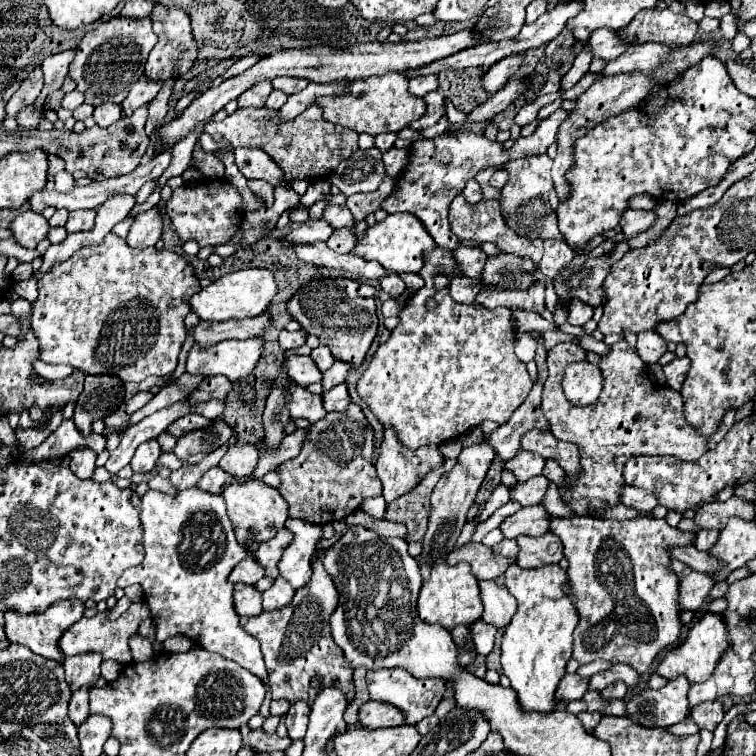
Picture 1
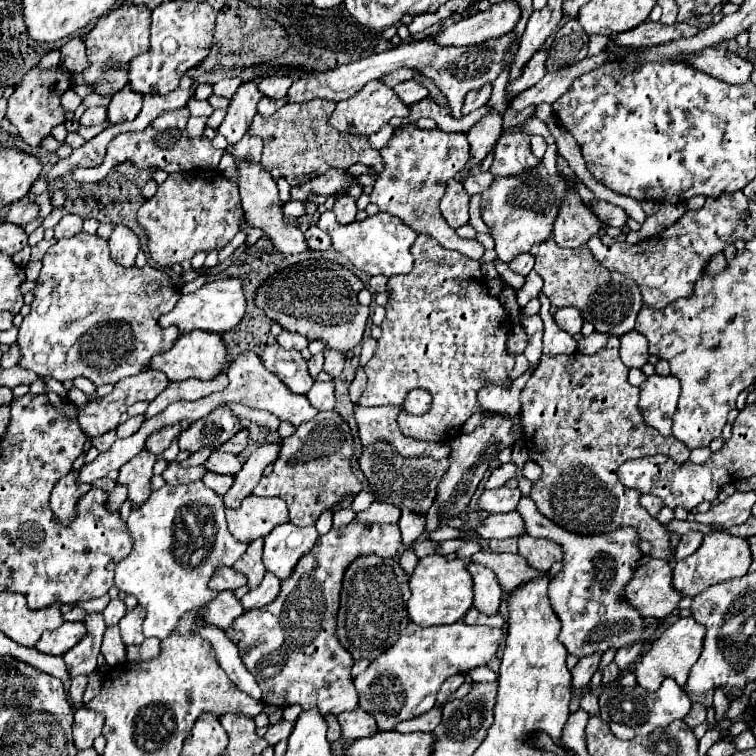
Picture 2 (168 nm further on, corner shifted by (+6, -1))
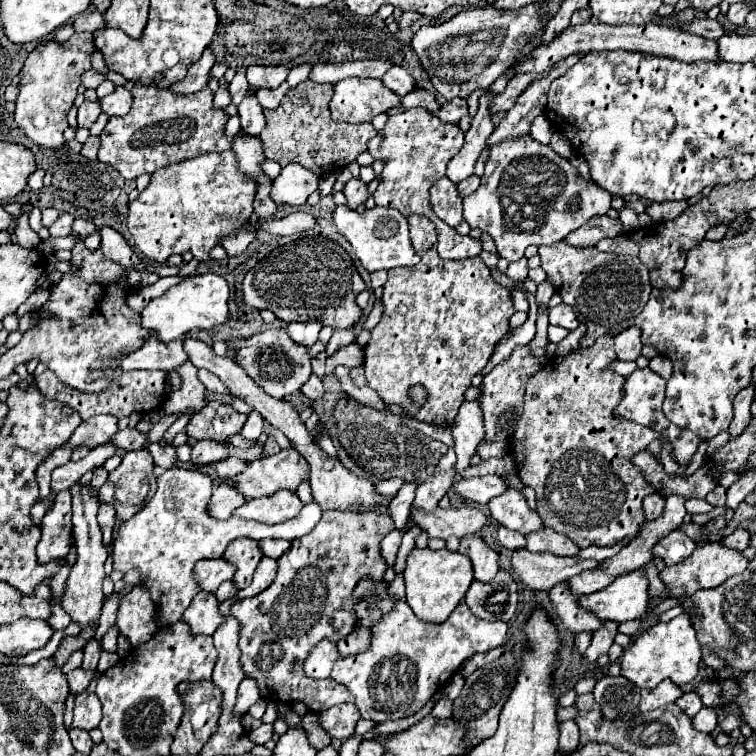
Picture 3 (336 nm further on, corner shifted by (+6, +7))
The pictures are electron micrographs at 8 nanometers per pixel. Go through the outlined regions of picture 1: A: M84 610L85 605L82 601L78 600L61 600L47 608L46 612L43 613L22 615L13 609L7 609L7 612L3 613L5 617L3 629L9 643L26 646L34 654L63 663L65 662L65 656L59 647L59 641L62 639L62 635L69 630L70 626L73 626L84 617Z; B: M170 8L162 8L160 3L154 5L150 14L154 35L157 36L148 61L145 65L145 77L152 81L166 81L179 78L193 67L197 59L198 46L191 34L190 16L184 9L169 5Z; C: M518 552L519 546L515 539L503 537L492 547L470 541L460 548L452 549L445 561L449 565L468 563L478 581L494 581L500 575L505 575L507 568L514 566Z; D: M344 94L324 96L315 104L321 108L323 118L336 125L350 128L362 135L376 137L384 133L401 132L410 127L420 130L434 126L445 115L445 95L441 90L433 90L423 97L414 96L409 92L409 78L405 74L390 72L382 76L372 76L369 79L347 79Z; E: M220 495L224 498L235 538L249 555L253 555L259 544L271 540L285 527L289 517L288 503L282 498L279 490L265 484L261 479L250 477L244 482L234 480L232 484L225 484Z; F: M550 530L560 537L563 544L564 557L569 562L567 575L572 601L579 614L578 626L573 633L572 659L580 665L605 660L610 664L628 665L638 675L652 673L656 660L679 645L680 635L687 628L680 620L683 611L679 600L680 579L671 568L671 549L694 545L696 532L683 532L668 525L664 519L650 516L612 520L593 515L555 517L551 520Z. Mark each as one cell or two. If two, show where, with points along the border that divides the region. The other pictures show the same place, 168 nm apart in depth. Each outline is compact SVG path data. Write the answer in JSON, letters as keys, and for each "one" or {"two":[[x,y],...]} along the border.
{"A":"one","B":"one","C":{"two":[[491,547],[490,549],[495,554],[514,559]]},"D":{"two":[[423,97],[422,99],[426,104],[425,110],[420,117],[408,126]]},"E":"one","F":"one"}

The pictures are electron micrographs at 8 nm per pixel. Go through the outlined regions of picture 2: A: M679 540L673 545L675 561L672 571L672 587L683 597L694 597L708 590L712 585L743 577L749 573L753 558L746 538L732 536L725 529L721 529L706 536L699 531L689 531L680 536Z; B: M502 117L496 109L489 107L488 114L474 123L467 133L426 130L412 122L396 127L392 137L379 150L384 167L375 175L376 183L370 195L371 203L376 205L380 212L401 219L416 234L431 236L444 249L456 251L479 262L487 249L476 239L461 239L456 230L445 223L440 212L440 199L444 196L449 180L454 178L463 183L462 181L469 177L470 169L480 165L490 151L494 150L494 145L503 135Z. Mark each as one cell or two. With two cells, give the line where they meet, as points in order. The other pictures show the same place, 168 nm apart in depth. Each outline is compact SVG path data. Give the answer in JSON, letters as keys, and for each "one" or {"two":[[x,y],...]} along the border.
{"A":{"two":[[705,536],[694,552],[675,560]]},"B":{"two":[[466,133],[465,137],[469,145],[469,156],[466,163],[454,177]]}}

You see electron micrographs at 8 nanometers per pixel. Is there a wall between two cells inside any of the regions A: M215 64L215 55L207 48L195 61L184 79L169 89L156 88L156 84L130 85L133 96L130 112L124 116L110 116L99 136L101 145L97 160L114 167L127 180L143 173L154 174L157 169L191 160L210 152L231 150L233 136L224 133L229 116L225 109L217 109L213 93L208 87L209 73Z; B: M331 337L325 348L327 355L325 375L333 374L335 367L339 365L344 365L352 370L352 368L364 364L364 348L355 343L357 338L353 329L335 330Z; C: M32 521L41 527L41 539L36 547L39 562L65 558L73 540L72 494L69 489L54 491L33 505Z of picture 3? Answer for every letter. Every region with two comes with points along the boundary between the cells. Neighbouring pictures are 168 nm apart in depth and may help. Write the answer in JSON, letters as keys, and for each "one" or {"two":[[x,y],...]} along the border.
{"A":{"two":[[207,86],[187,95],[177,95],[168,90]]},"B":{"two":[[354,342],[340,348],[327,357]]},"C":{"two":[[58,492],[45,510],[41,519],[41,526]]}}

